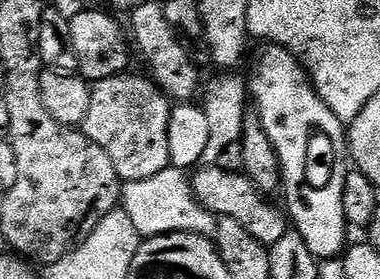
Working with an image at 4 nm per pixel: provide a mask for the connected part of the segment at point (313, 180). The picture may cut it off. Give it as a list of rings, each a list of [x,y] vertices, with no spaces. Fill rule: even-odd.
[[[266,41],[260,42],[258,46],[251,59],[249,79],[252,84],[263,83],[261,118],[265,133],[269,133],[269,141],[273,141],[275,151],[279,154],[279,167],[283,170],[281,195],[287,198],[286,214],[305,245],[309,245],[309,253],[313,253],[316,259],[322,261],[342,256],[349,243],[347,218],[341,205],[341,189],[345,189],[345,177],[349,170],[349,159],[345,154],[348,150],[345,125],[331,112],[329,105],[325,105],[323,98],[315,91],[303,64],[293,53],[289,53],[287,47]],[[314,139],[315,147],[319,150],[319,159],[311,156],[311,142]]]

